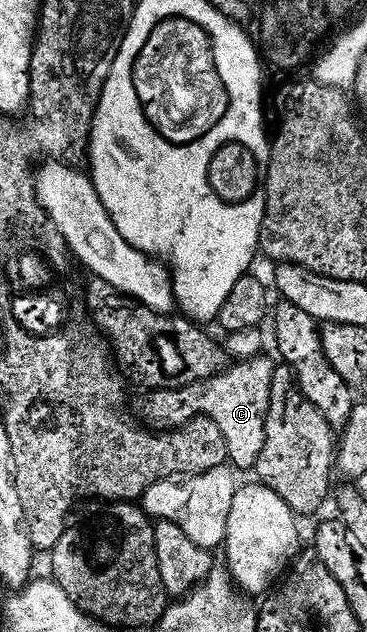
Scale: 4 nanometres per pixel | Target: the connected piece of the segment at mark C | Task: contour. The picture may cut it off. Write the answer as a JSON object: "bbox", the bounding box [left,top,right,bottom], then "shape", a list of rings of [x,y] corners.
{"bbox":[138,354,275,472],"shape":[[[262,354],[232,362],[223,371],[177,389],[154,388],[139,403],[138,418],[151,429],[170,429],[185,425],[198,415],[209,417],[225,437],[227,459],[232,468],[250,472],[265,441],[265,413],[269,405],[269,385],[275,363]]]}

